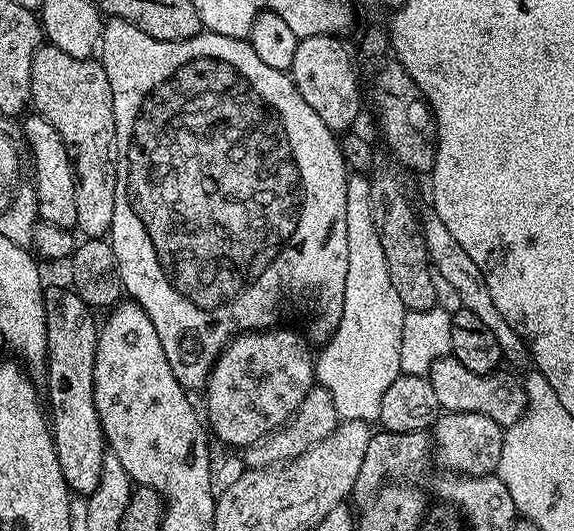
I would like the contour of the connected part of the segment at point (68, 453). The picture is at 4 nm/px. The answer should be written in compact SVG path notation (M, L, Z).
M49 284L44 290L44 306L46 307L46 343L48 344L46 409L50 414L52 442L58 455L58 467L62 467L62 475L66 479L69 490L73 494L87 495L96 490L98 479L102 479L102 459L106 452L104 432L94 403L94 359L96 358L98 321L92 318L93 310L71 287L63 289L60 285Z

